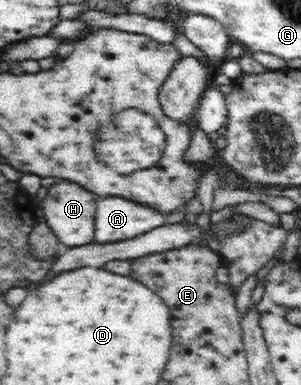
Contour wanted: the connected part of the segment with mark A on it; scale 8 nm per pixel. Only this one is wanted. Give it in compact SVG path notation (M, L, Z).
M121 197L97 198L95 211L94 242L106 244L106 242L118 242L118 240L134 239L136 236L146 234L152 229L165 225L167 217L156 215L156 212L148 211L148 208L140 208L140 203Z

